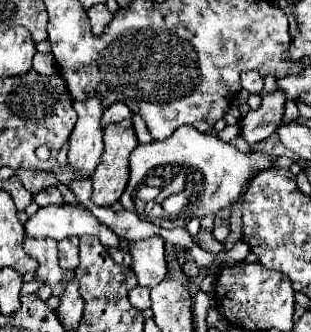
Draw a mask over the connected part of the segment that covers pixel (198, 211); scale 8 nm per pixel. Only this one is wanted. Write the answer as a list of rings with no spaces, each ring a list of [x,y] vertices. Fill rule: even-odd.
[[[192,126],[178,128],[170,138],[166,140],[154,140],[150,144],[138,144],[130,154],[130,180],[126,184],[126,190],[120,198],[122,206],[128,212],[138,214],[144,220],[154,222],[162,228],[178,228],[186,226],[190,218],[194,216],[206,216],[212,212],[220,212],[222,208],[234,204],[238,200],[240,190],[246,186],[248,178],[258,172],[266,170],[272,164],[272,156],[264,152],[240,152],[234,144],[222,142],[216,134],[202,134]],[[182,176],[184,190],[178,194],[172,194],[160,202],[160,208],[164,210],[162,216],[156,216],[156,198],[158,194],[170,186],[174,178]]]

